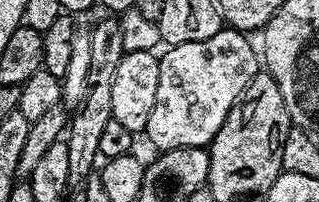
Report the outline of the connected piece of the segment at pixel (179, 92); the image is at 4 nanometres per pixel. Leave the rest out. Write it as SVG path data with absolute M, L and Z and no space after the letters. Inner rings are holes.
M224 28L209 40L164 49L159 58L157 104L153 104L145 131L145 137L159 152L178 146L210 147L244 88L260 73L256 47L254 50L247 38L242 30Z

